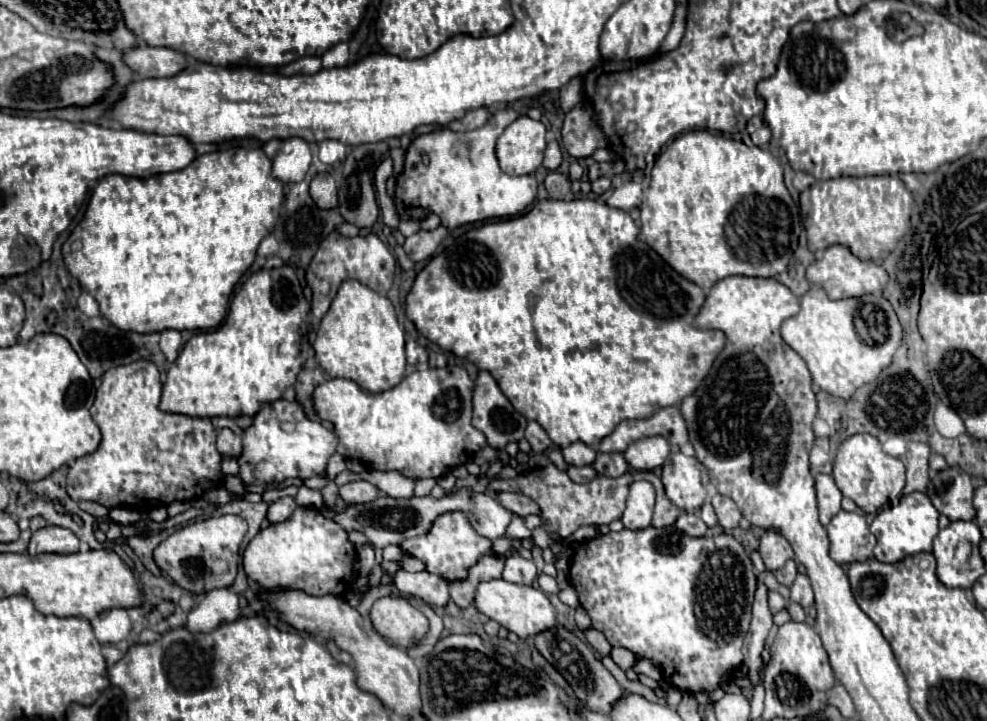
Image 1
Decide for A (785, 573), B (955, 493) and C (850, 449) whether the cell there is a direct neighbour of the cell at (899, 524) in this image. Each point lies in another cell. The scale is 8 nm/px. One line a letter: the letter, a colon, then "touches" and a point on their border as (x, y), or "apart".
A: apart
B: touches (932, 503)
C: touches (886, 505)

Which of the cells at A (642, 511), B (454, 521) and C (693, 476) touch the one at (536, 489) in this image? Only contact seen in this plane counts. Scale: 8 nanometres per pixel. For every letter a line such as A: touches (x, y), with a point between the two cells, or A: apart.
A: touches (653, 494)
B: apart
C: touches (666, 494)

